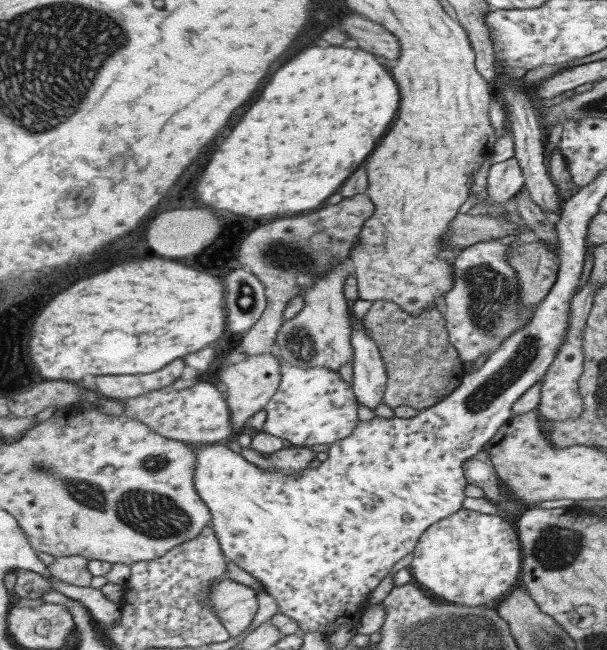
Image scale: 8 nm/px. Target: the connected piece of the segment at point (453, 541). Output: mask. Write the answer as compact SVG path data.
M461 509L429 527L419 539L409 568L416 580L446 602L469 606L494 606L521 583L524 554L517 527L502 516Z

